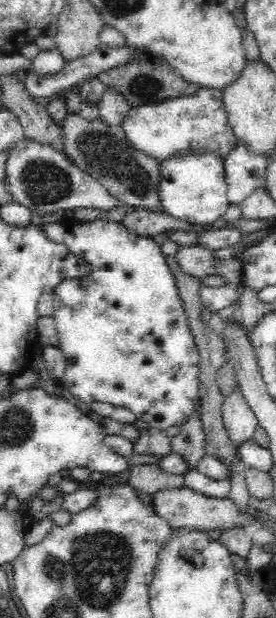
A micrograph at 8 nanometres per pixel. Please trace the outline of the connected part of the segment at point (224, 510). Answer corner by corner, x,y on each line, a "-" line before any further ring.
174,487
173,490
161,490
153,495
151,508
153,512
169,523
173,529
177,527
191,527
200,531
227,530
231,527
244,527
257,520
250,514
241,514
237,505
227,498
209,498
188,487

